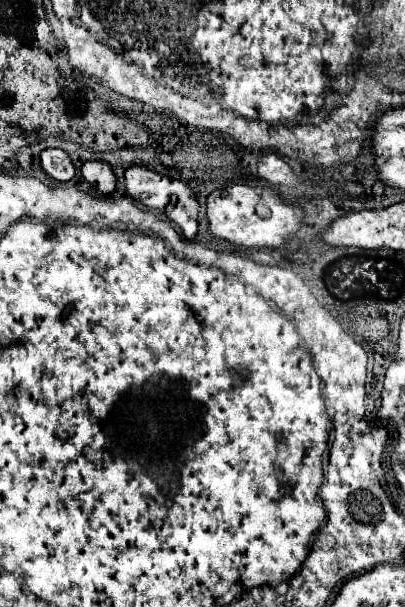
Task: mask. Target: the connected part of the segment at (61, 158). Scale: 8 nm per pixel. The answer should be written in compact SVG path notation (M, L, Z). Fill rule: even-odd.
M48 148L42 152L42 168L46 170L46 174L58 182L68 182L70 178L74 178L76 170L74 164L70 160L70 156L60 150L60 148Z

